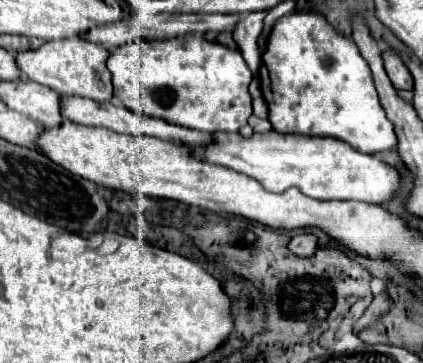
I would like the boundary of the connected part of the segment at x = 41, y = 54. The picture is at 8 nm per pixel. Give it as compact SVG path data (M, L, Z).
M60 39L60 41L48 41L38 49L18 51L16 61L20 71L40 83L56 91L58 95L80 95L88 99L98 101L110 101L112 99L112 83L110 83L110 71L106 67L110 51L102 45L88 43L84 39Z

